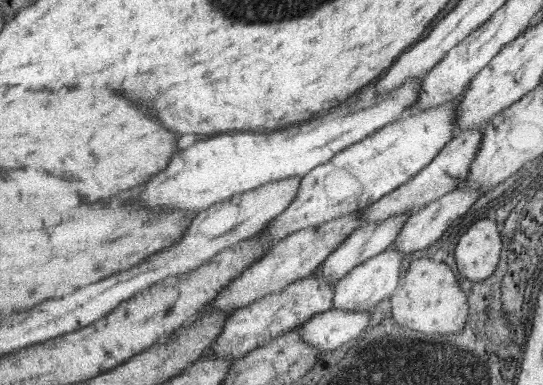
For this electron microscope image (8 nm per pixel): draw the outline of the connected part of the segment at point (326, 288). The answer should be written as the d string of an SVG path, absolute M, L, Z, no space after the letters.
M312 273L301 280L292 282L285 290L270 293L262 299L236 310L226 320L224 332L218 336L215 346L206 352L206 356L219 356L220 359L238 360L292 331L294 327L302 326L314 315L329 311L334 306L335 284L331 280L323 280L318 273Z

